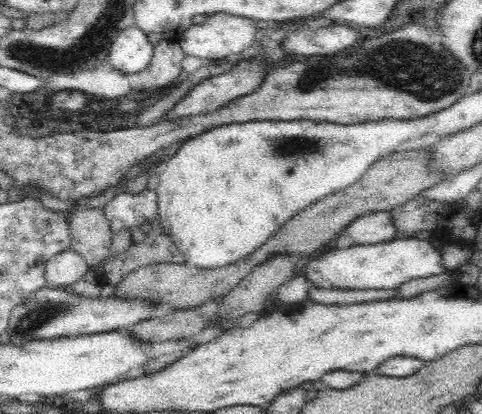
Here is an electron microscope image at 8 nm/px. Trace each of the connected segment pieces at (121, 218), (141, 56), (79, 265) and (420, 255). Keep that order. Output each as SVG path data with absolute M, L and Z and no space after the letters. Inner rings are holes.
M144 189L138 194L123 191L116 194L103 208L110 223L111 232L140 227L146 221L150 225L157 222L157 194Z
M137 26L124 27L116 32L109 48L109 63L124 75L141 72L153 57L153 46Z
M69 248L48 259L44 278L48 284L70 289L70 286L80 281L90 269L92 268L82 256Z
M394 238L378 244L353 244L345 249L331 250L310 260L302 268L304 276L316 288L328 290L368 290L399 288L414 278L426 278L446 274L448 270L440 263L441 253L434 249L429 239Z

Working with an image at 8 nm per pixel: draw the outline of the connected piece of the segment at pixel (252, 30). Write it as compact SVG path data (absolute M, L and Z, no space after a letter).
M217 12L210 15L201 24L191 24L181 27L182 40L179 45L185 56L196 58L224 59L225 57L238 57L240 53L250 48L262 35L256 31L255 21L243 16L234 16L226 12Z

